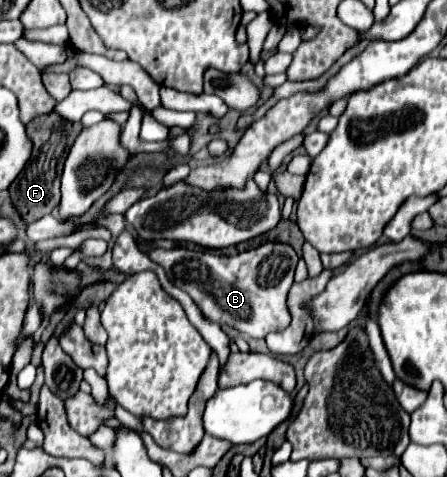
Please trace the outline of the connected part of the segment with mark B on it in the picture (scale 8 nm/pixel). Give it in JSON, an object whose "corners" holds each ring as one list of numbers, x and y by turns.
{"corners":[[267,242,235,256,215,256,187,248,159,248,149,252,149,258,161,264,169,280,177,288,187,290,203,314,217,324,229,324,251,338,265,338,269,332,279,332,289,326,285,300,299,260,297,252,289,244]]}

